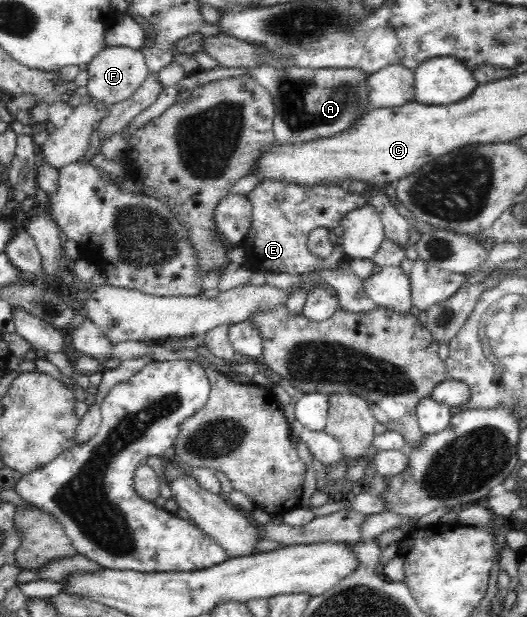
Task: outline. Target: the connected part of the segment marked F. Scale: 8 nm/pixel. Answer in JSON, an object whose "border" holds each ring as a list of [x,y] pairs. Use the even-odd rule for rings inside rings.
{"border":[[[106,47],[85,68],[88,71],[87,95],[108,107],[132,97],[149,76],[145,56],[140,50],[128,47]]]}

